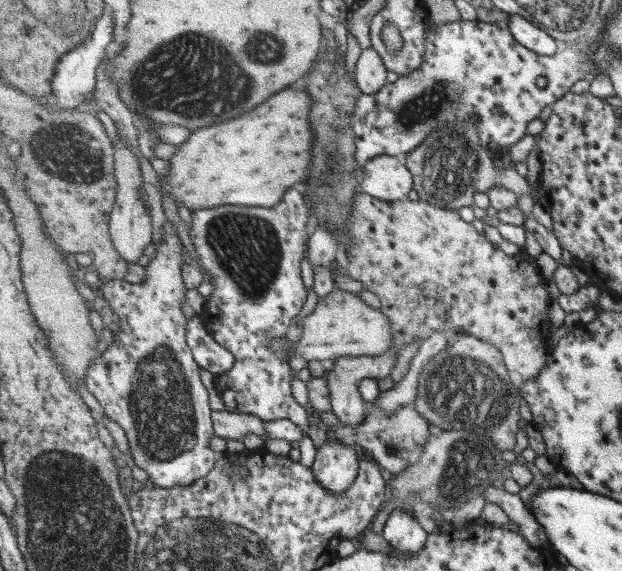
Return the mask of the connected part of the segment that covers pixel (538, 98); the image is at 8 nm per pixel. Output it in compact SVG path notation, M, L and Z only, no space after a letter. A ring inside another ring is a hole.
M460 19L460 21L442 24L437 27L431 27L429 25L427 31L427 53L424 55L423 67L420 67L420 70L416 73L400 77L394 83L387 83L382 90L378 91L378 93L374 93L374 95L363 94L362 98L358 99L358 103L356 103L356 115L354 115L353 120L354 135L357 140L356 160L358 160L358 164L365 166L368 161L371 161L371 159L377 158L380 155L392 155L404 158L412 151L415 151L425 142L424 139L429 137L432 132L436 132L438 128L456 124L456 122L466 122L466 120L470 120L470 116L474 116L474 118L478 116L478 118L480 118L480 123L478 123L480 131L478 132L480 132L483 147L490 149L494 158L497 155L502 154L502 149L504 149L504 154L506 154L506 148L518 143L518 141L526 135L528 123L534 121L534 119L538 119L544 107L548 107L548 105L553 105L558 102L560 98L571 91L572 87L578 83L578 81L586 79L588 75L597 75L597 66L594 61L590 61L590 59L594 59L594 53L596 47L598 47L600 37L602 37L602 33L600 33L598 37L594 37L594 39L592 39L592 37L587 37L572 45L563 45L558 53L554 55L540 55L516 41L513 34L509 31L508 25L499 27L495 23L484 23L484 21L478 21L476 19L474 21L462 21ZM540 77L544 77L548 80L548 84L545 88L538 87L538 79L540 79Z

